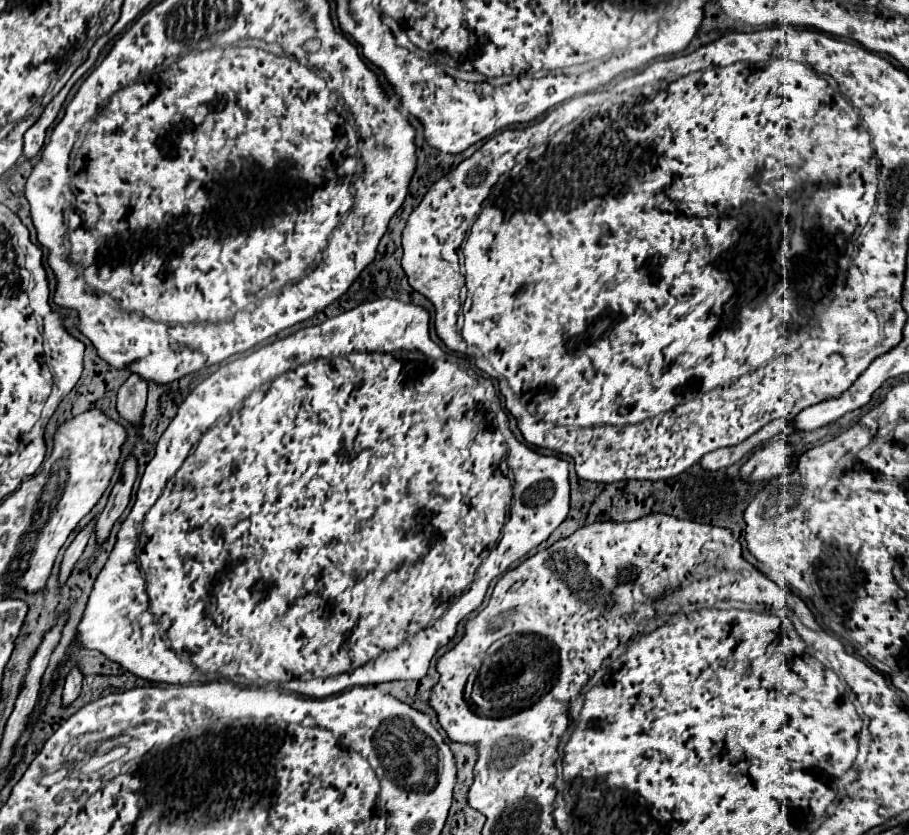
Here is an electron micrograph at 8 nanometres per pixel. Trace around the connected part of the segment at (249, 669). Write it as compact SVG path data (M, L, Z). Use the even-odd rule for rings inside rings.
M379 298L373 300L373 302L365 302L365 304L359 304L357 308L353 308L353 310L349 310L349 312L343 312L343 314L339 314L339 316L335 316L335 318L329 318L329 320L325 320L323 324L319 324L319 326L311 326L311 328L303 328L303 330L297 330L295 334L291 334L291 336L287 336L287 338L281 338L281 340L277 340L277 342L273 342L273 344L267 344L267 346L263 346L263 348L259 348L259 350L255 350L255 352L251 352L249 356L243 356L243 358L239 358L239 360L233 360L233 362L229 362L229 364L225 364L225 366L221 366L215 374L211 374L207 380L203 380L199 386L195 386L193 390L191 390L191 394L183 400L183 404L179 406L179 412L177 412L177 416L171 420L171 424L169 424L169 428L163 432L163 436L159 438L159 442L157 442L157 450L155 450L155 456L153 456L153 460L147 464L147 468L145 468L145 472L143 472L143 478L141 478L141 484L139 484L139 490L137 490L137 498L135 498L135 504L133 504L133 508L131 508L131 512L129 512L129 516L125 518L125 522L121 524L121 528L119 528L119 532L117 532L117 542L115 542L115 548L111 550L111 554L109 554L109 558L107 558L107 562L105 562L105 566L103 566L103 570L99 572L99 576L97 576L97 580L95 580L95 586L93 586L93 590L91 590L91 596L89 596L89 602L87 602L87 608L85 608L85 614L83 614L83 618L81 618L81 622L79 622L79 626L77 626L77 636L75 636L75 646L81 646L81 648L87 648L87 650L99 650L101 654L105 654L109 660L113 660L113 662L119 662L125 670L129 670L131 674L135 674L137 678L143 678L143 680L149 680L149 682L165 682L165 684L189 684L189 682L195 682L195 680L199 680L199 682L203 682L203 680L213 680L213 678L243 678L243 680L247 680L247 682L251 682L251 684L255 684L257 680L263 680L263 682L273 682L273 684L283 684L283 682L287 682L287 684L283 684L283 688L285 690L289 690L289 692L295 692L295 694L301 694L301 696L309 696L309 698L327 698L327 696L323 696L325 694L325 690L327 688L331 688L331 692L335 692L335 688L333 686L339 686L339 688L343 688L343 686L349 686L349 688L353 688L353 686L369 686L369 684L379 684L379 682L389 682L389 680L419 680L419 678L423 678L425 674L427 674L427 668L429 668L429 662L431 662L431 658L435 656L435 652L441 648L441 646L445 646L453 636L455 636L455 630L457 630L457 625L469 614L469 612L473 612L475 608L479 608L479 604L483 602L483 598L485 598L485 592L487 592L487 588L489 588L489 584L491 584L491 580L493 578L497 578L497 576L503 576L507 570L509 570L509 566L513 564L513 562L517 562L519 558L523 558L525 554L529 554L533 548L537 548L543 540L547 540L547 536L567 518L567 514L569 514L569 494L571 494L571 488L569 488L569 462L567 460L563 460L563 458L557 458L556 455L553 454L541 454L536 450L531 450L529 446L525 446L525 444L521 444L519 440L515 440L515 436L511 434L511 432L507 432L507 448L505 448L505 438L503 438L503 434L499 432L499 428L497 426L493 426L491 424L491 420L489 420L489 410L487 410L487 402L485 402L485 392L481 390L481 394L463 394L459 388L485 388L477 378L471 378L465 370L461 370L459 368L459 364L455 364L455 362L451 362L449 360L449 356L429 338L429 312L423 308L423 306L415 306L415 304L405 304L405 302L399 302L399 300L393 298ZM451 402L455 402L457 404L457 410L453 410L453 412L449 412L449 406L451 406ZM509 468L511 468L511 472L513 472L513 480L515 480L515 484L513 484L513 500L511 500L511 512L509 512L509 492L511 492L511 484L509 484ZM141 522L143 522L143 530L141 530L141 536L139 536L139 556L141 556L141 566L139 566L139 558L137 558L137 554L135 554L135 548L137 548L137 530L139 530L139 526L141 526ZM173 650L181 656L181 658L187 658L191 664L187 664L187 662L183 662ZM349 658L353 658L353 662L361 662L363 664L363 658L367 660L367 664L363 664L363 668L355 668L355 672L345 672L343 676L333 676L333 674L339 674L339 672L343 672L343 670L347 670L347 666L349 666L349 662L345 662L345 660L349 660Z

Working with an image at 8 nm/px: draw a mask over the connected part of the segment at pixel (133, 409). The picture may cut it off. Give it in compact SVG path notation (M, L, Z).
M131 374L117 394L117 412L133 426L143 426L143 412L147 400L147 382Z

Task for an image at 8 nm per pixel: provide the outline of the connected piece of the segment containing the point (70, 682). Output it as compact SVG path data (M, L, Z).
M71 670L69 676L65 678L65 688L63 688L63 706L71 706L79 694L81 694L81 680L83 676L79 674L79 670Z

